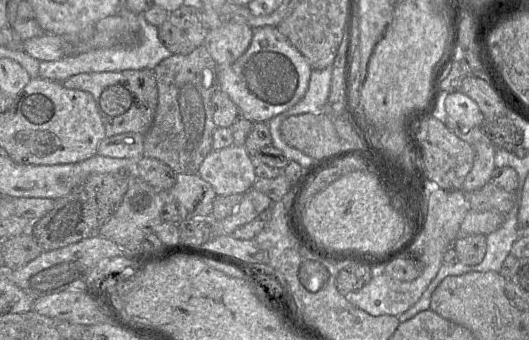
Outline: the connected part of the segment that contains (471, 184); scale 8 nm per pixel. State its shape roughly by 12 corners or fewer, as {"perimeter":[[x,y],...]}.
{"perimeter":[[446,121],[474,151],[461,190],[470,193],[490,181],[496,147],[483,126],[462,128]]}

